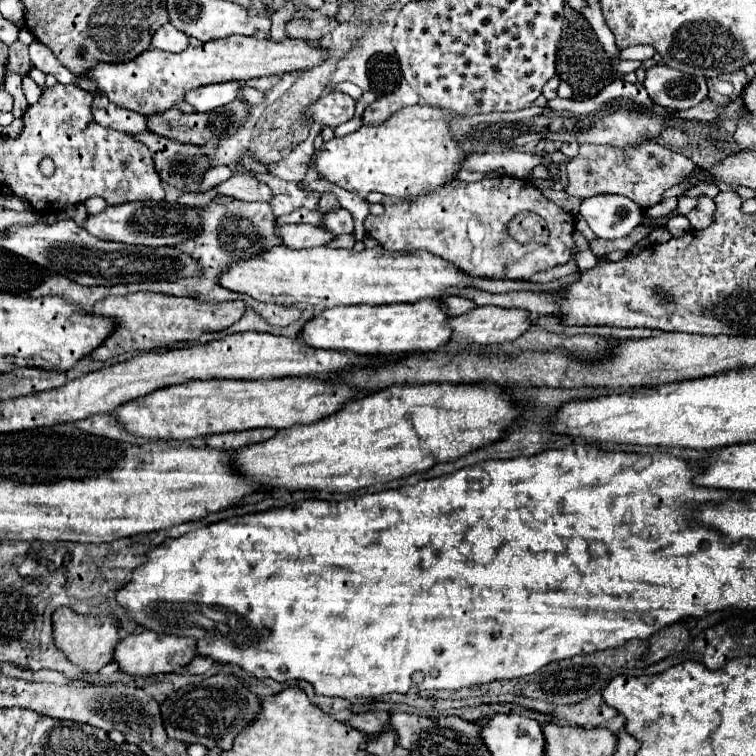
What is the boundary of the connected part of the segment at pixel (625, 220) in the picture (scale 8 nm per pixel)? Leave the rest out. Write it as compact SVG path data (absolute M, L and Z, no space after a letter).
M599 194L583 200L581 216L599 238L623 238L641 224L641 208L625 198Z

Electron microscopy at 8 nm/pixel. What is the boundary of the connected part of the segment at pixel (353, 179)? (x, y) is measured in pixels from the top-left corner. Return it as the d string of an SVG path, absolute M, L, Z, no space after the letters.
M409 106L399 110L381 126L363 126L343 138L333 138L323 144L321 152L311 162L325 180L365 198L369 192L413 200L419 194L429 194L461 170L461 162L469 156L453 138L449 122L457 114L433 106Z

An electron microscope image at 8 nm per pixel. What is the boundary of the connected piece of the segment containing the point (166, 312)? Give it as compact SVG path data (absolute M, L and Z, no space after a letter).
M137 292L129 296L109 296L93 306L95 314L115 314L119 318L119 326L115 332L97 348L93 350L93 360L109 360L113 356L125 352L153 352L161 346L169 346L173 342L183 340L197 340L206 332L221 332L235 324L243 312L245 304L235 302L219 302L219 304L205 304L195 298L179 298L179 296L165 296L155 292Z

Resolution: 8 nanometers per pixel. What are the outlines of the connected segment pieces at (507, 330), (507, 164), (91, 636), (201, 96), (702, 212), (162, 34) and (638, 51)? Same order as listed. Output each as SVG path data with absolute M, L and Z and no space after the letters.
M483 306L449 320L453 342L467 346L503 344L519 338L531 328L531 316L523 308Z
M507 150L507 152L499 152L499 154L473 154L471 158L467 158L463 168L483 172L483 166L495 166L495 168L503 168L505 174L511 178L529 178L531 170L539 164L547 164L547 162L561 164L567 160L569 158L563 152L535 156L535 154L517 152L517 150Z
M59 608L53 614L53 628L55 628L55 644L59 650L63 650L69 660L87 672L97 672L105 664L113 662L115 646L119 644L119 620L111 614L99 614L99 616L87 616L77 614L71 608Z
M223 82L223 84L211 84L203 86L199 90L191 90L187 94L185 102L195 108L195 112L211 112L219 106L225 106L233 102L239 96L237 82Z
M699 198L699 206L687 214L687 220L695 230L703 230L713 222L713 212L715 212L715 202L711 198Z
M165 24L153 34L153 48L165 52L183 52L187 46L189 46L189 38L173 24Z
M629 46L629 48L621 50L619 58L621 60L639 60L639 62L643 62L643 60L653 58L653 54L655 54L655 50L651 46Z

